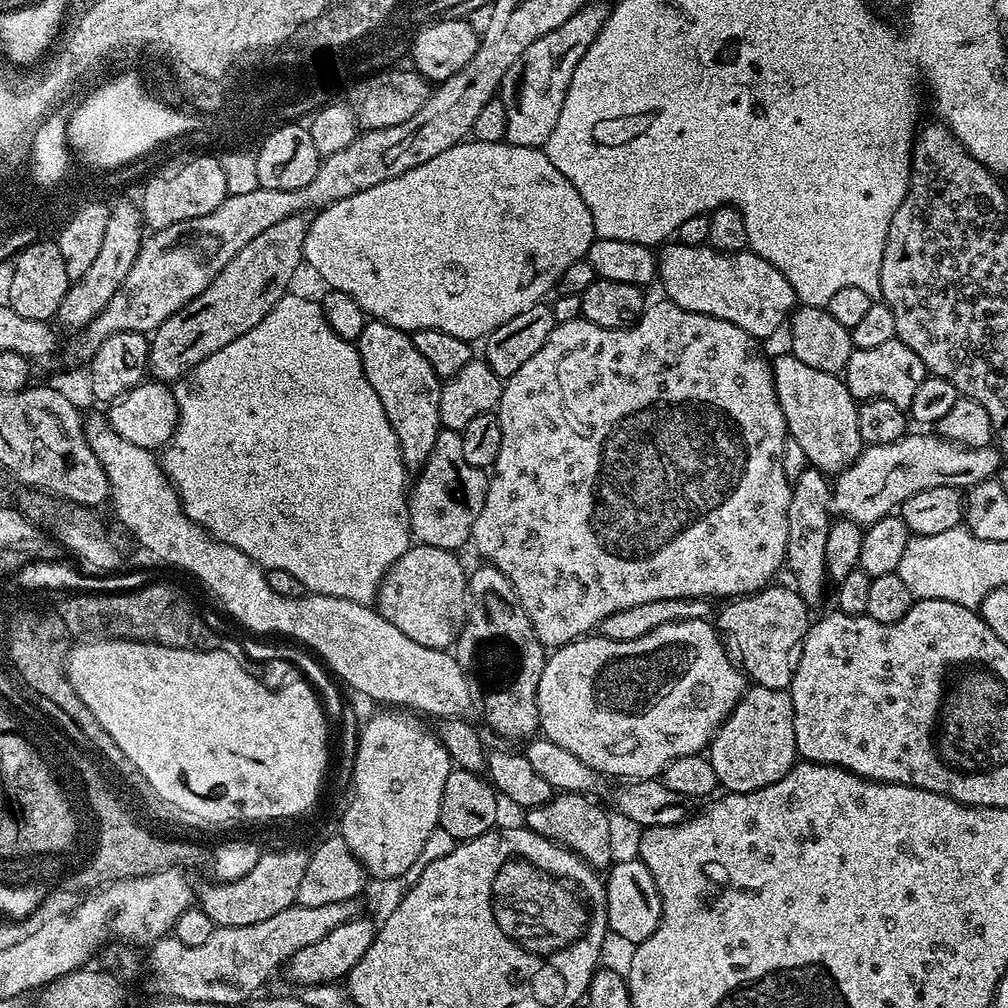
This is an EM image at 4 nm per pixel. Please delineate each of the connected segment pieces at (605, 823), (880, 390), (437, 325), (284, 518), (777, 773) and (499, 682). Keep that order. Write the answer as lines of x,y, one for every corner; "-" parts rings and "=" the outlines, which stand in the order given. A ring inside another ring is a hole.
562,792
553,795
550,802
534,806
523,813
523,827
537,832
542,838
553,840
556,844
568,848
586,861
590,867
604,870
613,863
612,824
608,816
587,795
578,792
=
898,339
890,342
881,342
871,350
853,348
850,362
846,362
842,373
844,385
857,402
874,399
886,399
903,410
907,410
910,402
914,402
914,390
924,381
926,369
922,358
910,350
=
472,138
450,146
450,150
442,150
442,154
430,158
430,162
414,166
414,170
406,170
406,174
398,174
398,178
378,182
378,186
370,186
370,190
362,190
350,198
342,198
327,208
319,209
311,217
308,226
303,263
307,267
309,264
328,283
329,289
349,292
354,302
358,302
358,306
362,306
364,313
373,320
381,320
409,334
418,330
446,330
446,334
454,334
454,338
480,342
498,330
502,322
510,322
514,314
522,314
522,310
530,310
530,306
541,303
545,299
544,295
559,285
562,274
566,274
571,264
587,257
590,246
596,239
594,218
590,218
590,210
586,210
582,194
578,194
566,174
562,174
562,170
550,162
547,151
514,146
507,142
482,142
=
295,294
283,296
274,310
270,310
270,314
266,314
266,318
254,326
254,330
246,330
242,338
234,338
234,342
222,346
222,350
210,354
210,358
190,368
187,376
175,381
174,391
180,417
176,420
171,441
162,449
162,467
180,496
184,513
216,540
242,550
242,554
249,556
261,568
286,570
294,574
294,578
298,578
298,582
302,582
309,593
371,605
384,575
394,562
398,562
398,558
402,558
402,554
406,554
410,546
406,495
410,472
398,446
398,434
394,434
394,426
390,426
390,418
386,418
386,410
378,394
374,394
374,386
370,386
366,370
362,370
360,352
353,341
338,338
338,334
330,330
330,322
326,322
319,303
315,299
307,300
=
749,687
729,716
721,722
720,729
713,734
706,755
710,766
714,766
717,785
724,788
725,793
762,790
782,779
798,760
794,742
794,706
791,691
782,688
=
487,562
477,563
476,569
471,569
468,572
468,617
462,626
460,636
457,638
454,645
454,655
456,661
462,666
462,670
469,674
475,672
489,672
492,675
492,685
484,692
484,697
479,697
478,708
484,711
484,720
497,732
500,736
505,736
508,740
521,740
527,742
540,732
540,719
538,718
538,681
542,679
542,670
544,669
544,662
546,659
546,649
543,642
538,638
538,634
534,630
534,626
530,622
530,618
526,614
526,610
522,606
522,602
518,598
518,594
514,590
514,586
510,582
510,578
506,578
506,574
502,574
502,570
495,568
493,564

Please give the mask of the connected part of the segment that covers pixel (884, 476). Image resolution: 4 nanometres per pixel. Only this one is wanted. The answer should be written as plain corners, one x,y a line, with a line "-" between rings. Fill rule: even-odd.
905,434
900,440
888,445
867,445
860,457
850,467
835,477
830,488
830,508
837,517
852,520
855,524
867,526
878,522
884,516
891,516
914,494
922,490
934,490
934,486
950,486
967,490
978,482
991,480
1002,467
1001,453
995,447
966,448
953,440
946,440
939,434
933,436
912,436

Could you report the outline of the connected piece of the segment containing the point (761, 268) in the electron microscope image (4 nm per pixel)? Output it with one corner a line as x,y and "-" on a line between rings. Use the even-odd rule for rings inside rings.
668,242
659,249
658,259
656,262
656,271
658,273
658,284
664,287
663,295
672,303
682,306
682,310
690,310
694,314
706,314
714,318
722,318
726,322
734,322
734,326
738,326
742,330
746,330
746,334
763,338
763,336
772,336
776,331
783,329
787,325
794,309
797,307
798,301
794,290
790,286
790,282
786,282
786,278
774,266
770,266
770,262
766,262
766,258
762,258
758,254
754,254
751,250
743,252
719,252
713,248
700,244
672,244
676,242

